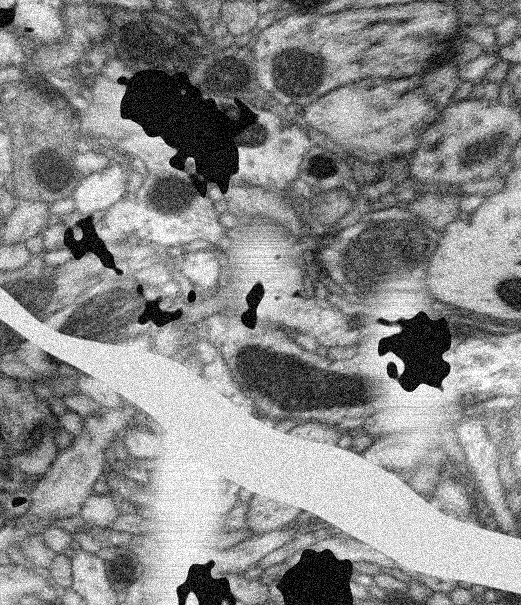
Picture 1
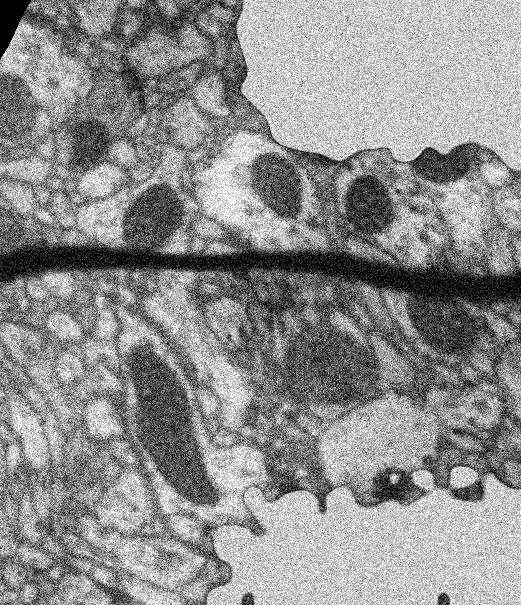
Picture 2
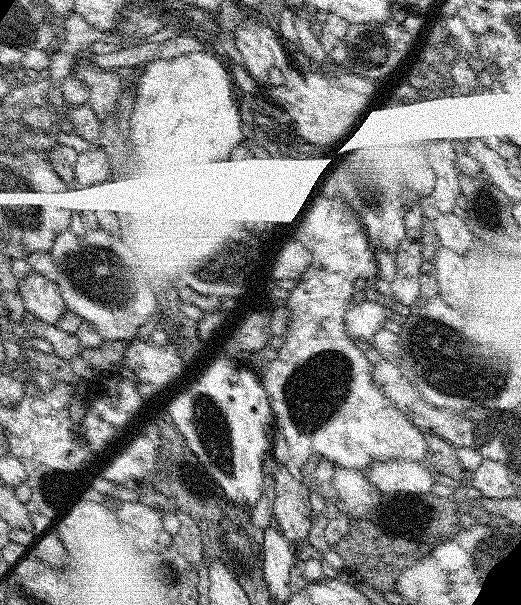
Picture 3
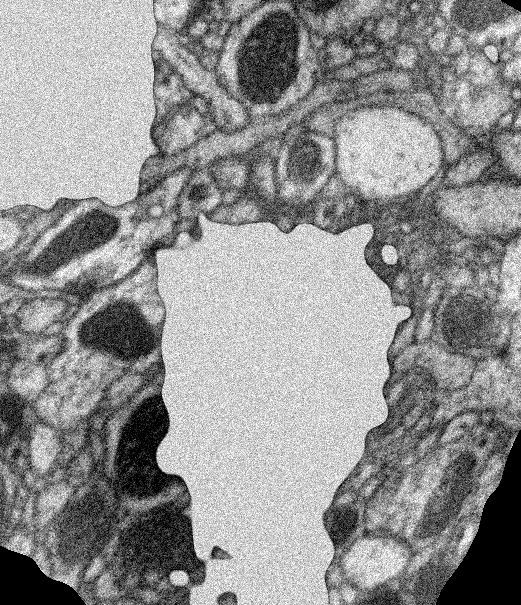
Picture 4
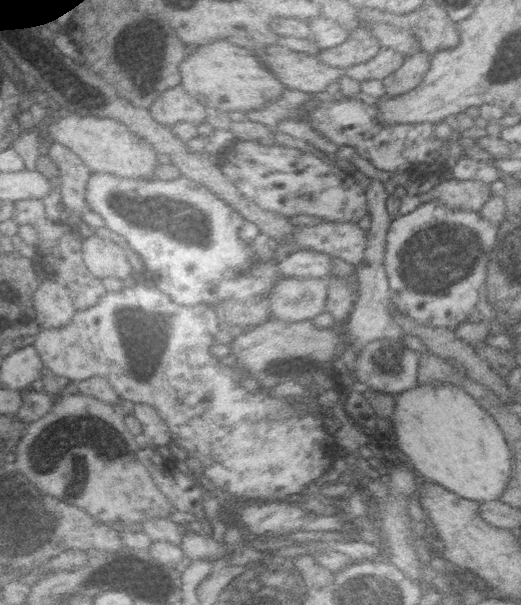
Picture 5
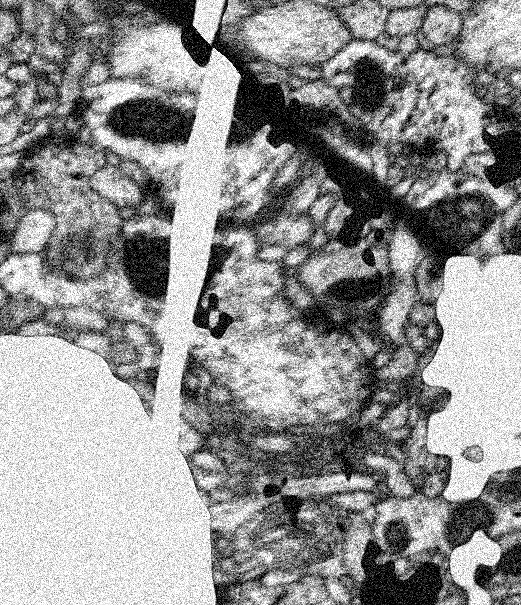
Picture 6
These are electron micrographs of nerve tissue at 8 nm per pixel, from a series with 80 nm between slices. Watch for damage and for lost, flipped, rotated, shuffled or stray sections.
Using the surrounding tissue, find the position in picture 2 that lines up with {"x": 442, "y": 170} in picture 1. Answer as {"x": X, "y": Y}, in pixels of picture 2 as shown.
{"x": 401, "y": 315}

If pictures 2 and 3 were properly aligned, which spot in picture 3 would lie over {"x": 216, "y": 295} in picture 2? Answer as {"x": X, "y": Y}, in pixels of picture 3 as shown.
{"x": 291, "y": 278}

